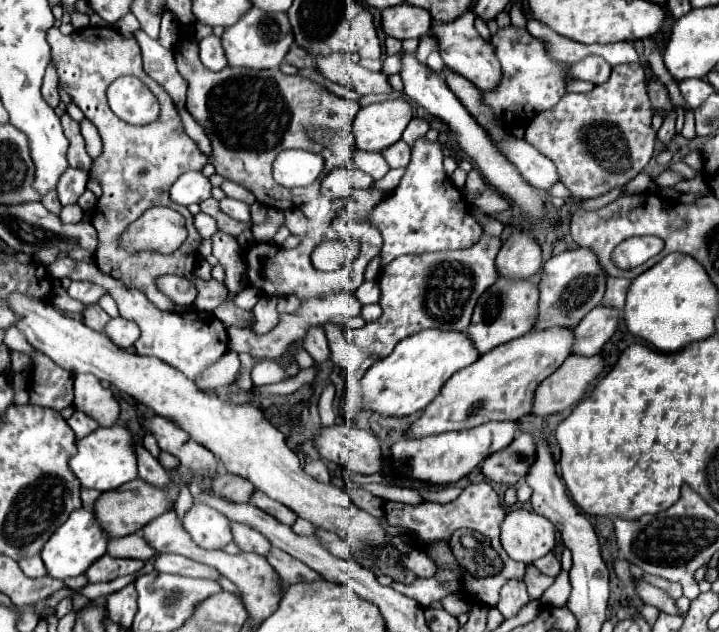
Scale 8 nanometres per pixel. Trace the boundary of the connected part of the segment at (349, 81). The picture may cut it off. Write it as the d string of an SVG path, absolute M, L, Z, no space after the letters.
M334 53L334 55L316 55L316 67L320 73L332 81L346 85L348 89L366 95L366 93L390 93L392 87L386 81L386 75L368 71L348 59L348 53Z

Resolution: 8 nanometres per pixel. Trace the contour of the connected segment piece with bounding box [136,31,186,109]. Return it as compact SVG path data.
M142 31L136 33L136 39L138 39L138 43L142 47L142 55L144 55L144 71L170 93L172 101L176 103L176 109L184 107L186 81L182 79L182 75L176 69L174 53L170 49L160 47L158 41L148 39Z

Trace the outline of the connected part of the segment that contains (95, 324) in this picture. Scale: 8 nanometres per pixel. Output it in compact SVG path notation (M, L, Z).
M98 303L86 305L86 309L82 311L82 317L84 317L84 323L94 331L102 331L104 325L110 321L110 315Z

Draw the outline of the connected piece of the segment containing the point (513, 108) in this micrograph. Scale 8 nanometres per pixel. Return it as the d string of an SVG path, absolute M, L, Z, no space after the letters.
M512 25L506 29L498 29L498 33L490 37L490 43L496 47L496 55L502 63L504 77L502 77L502 85L496 91L492 93L482 91L482 99L486 105L494 109L494 113L508 127L528 125L534 119L534 113L554 107L560 101L560 97L566 93L566 83L564 83L566 77L584 79L594 85L600 85L610 77L610 63L606 63L602 57L592 55L574 65L560 63L548 57L544 43L534 39L526 29L516 29Z

